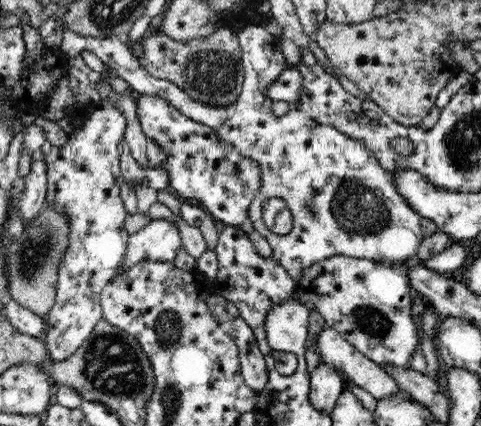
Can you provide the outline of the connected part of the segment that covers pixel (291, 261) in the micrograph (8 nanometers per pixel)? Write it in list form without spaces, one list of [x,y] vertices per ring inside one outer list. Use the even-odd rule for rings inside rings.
[[[250,23],[244,29],[238,30],[237,39],[241,48],[245,78],[229,117],[224,121],[224,125],[214,129],[214,132],[224,144],[234,146],[242,156],[256,160],[260,164],[260,189],[249,205],[249,218],[256,231],[270,243],[276,262],[288,272],[288,276],[292,276],[298,282],[301,273],[312,268],[315,263],[330,259],[334,255],[370,259],[393,266],[417,257],[420,244],[424,240],[420,224],[421,215],[418,215],[398,193],[398,188],[393,184],[392,173],[380,166],[374,152],[364,146],[360,139],[354,139],[328,124],[320,124],[294,107],[286,115],[276,116],[272,112],[272,100],[267,96],[267,89],[278,79],[287,63],[278,37],[270,34],[264,28],[264,24]],[[270,197],[283,199],[292,214],[293,226],[285,235],[276,234],[264,225],[262,205]]]

